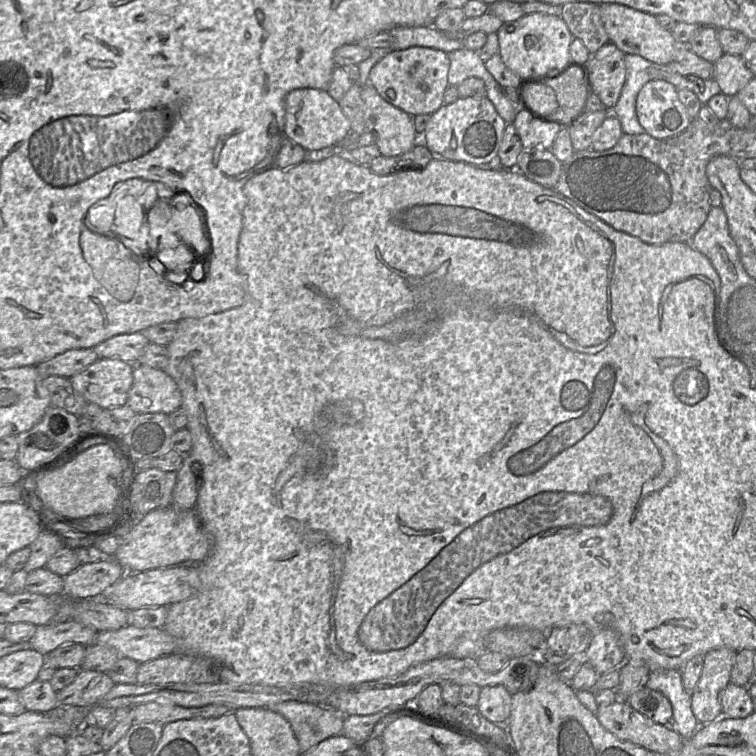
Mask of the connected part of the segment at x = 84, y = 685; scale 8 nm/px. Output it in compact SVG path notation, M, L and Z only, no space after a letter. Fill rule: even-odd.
M79 669L74 681L57 692L59 706L92 706L115 685L107 673Z

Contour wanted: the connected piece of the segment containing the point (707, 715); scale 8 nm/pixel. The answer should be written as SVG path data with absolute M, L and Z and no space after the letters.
M718 648L704 655L700 679L691 695L691 708L700 725L712 723L722 715L722 696L730 682L737 652Z

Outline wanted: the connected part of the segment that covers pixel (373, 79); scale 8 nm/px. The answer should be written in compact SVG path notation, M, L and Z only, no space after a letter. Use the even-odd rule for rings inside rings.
M428 47L391 50L370 70L368 83L391 105L410 116L433 114L444 104L444 93L449 86L450 61L444 51Z

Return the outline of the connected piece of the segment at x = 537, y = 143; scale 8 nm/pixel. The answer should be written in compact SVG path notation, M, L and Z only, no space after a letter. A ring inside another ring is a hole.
M521 109L513 125L519 135L523 148L541 147L550 149L562 126L551 120L540 119Z

